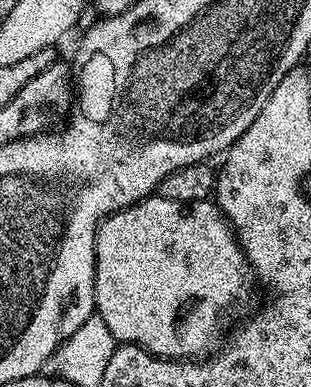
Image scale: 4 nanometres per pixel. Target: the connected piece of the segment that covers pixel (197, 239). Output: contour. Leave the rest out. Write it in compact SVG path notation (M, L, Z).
M159 194L147 196L129 208L123 208L110 213L96 227L96 273L94 274L94 298L96 299L95 315L106 322L110 334L120 344L136 344L145 348L152 356L162 356L166 360L187 360L189 358L204 358L217 347L220 336L220 319L228 312L228 307L244 292L244 287L250 281L250 269L244 251L236 240L236 234L228 219L221 214L220 208L211 199L202 202L170 202L170 198L162 198Z

